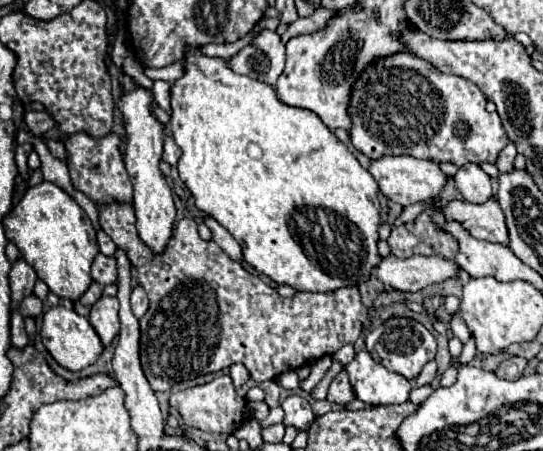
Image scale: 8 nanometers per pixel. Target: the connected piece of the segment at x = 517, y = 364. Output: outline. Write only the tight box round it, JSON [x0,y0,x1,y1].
[495,356,527,380]

